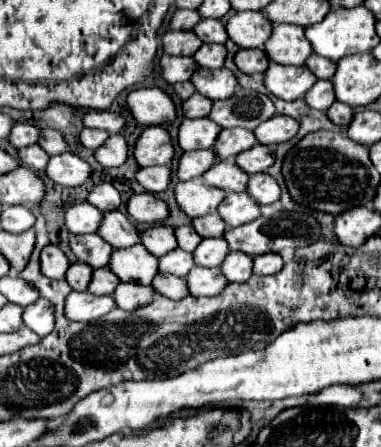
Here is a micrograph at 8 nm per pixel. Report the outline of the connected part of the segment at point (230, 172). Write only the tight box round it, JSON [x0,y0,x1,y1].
[203,159,247,193]

